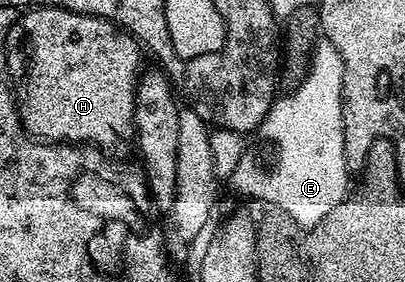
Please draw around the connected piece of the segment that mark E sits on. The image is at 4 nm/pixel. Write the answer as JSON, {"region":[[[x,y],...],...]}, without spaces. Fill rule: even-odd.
{"region":[[[327,45],[325,49],[326,86],[298,86],[294,94],[275,97],[262,121],[260,134],[274,145],[274,167],[265,170],[250,156],[243,156],[232,175],[232,183],[240,193],[263,198],[270,208],[287,214],[303,228],[320,224],[336,204],[346,199],[346,185],[352,178],[351,171],[346,169],[342,127],[345,65],[336,47]]]}

